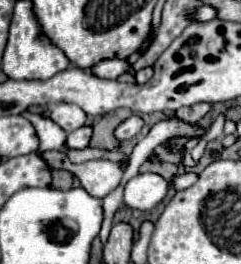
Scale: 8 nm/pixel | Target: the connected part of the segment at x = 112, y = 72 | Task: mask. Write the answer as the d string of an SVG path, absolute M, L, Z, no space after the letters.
M110 58L110 60L100 60L92 72L96 76L102 76L102 78L108 78L108 80L114 80L118 76L122 76L124 72L130 72L130 64L126 60L118 60L118 58Z

